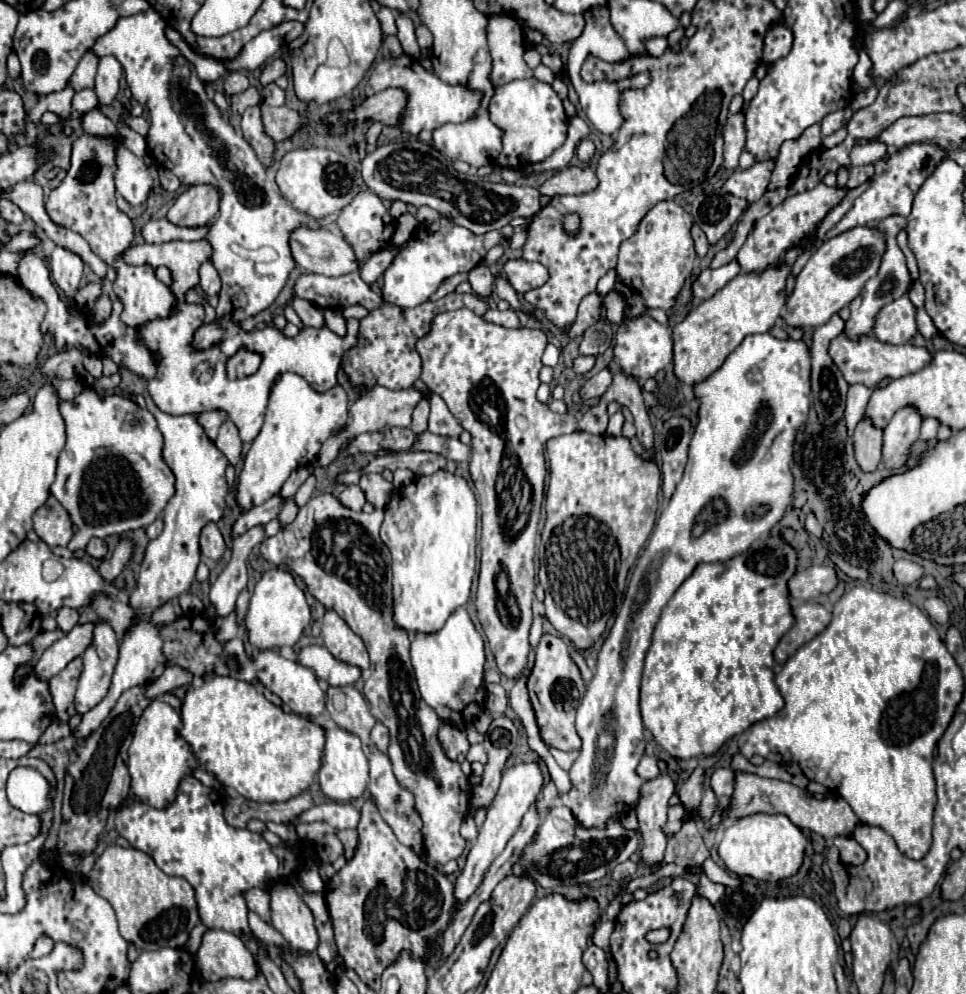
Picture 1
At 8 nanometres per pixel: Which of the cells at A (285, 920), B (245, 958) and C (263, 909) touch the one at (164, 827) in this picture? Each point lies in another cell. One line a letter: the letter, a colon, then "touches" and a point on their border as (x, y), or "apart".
A: touches (273, 884)
B: touches (225, 931)
C: touches (250, 889)

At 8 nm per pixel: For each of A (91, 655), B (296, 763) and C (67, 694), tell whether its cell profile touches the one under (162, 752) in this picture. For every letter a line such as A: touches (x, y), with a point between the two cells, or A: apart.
A: apart
B: touches (186, 741)
C: apart

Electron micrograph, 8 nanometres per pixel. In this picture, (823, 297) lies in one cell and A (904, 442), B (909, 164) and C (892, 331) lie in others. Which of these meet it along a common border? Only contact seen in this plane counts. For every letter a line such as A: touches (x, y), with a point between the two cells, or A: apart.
A: apart
B: touches (845, 231)
C: apart

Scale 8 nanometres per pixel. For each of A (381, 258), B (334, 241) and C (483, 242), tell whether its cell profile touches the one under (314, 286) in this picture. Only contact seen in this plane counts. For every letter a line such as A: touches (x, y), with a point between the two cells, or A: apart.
A: touches (363, 278)
B: touches (332, 276)
C: touches (381, 295)

